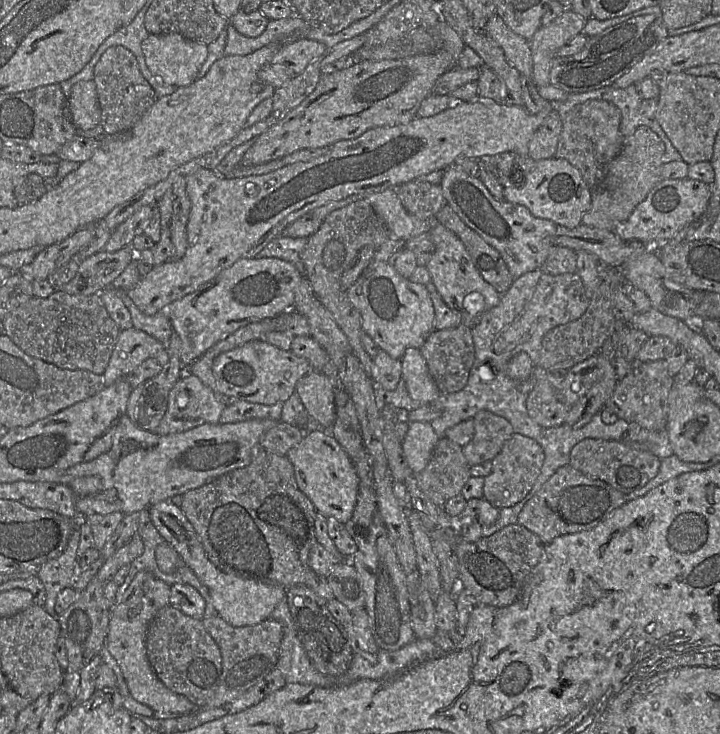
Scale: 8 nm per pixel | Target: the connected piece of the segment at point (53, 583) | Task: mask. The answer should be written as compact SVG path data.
M81 516L73 518L75 527L70 535L63 553L41 566L37 577L41 580L46 591L46 601L43 608L52 616L57 616L54 605L58 594L72 585L79 568L77 549L80 540Z

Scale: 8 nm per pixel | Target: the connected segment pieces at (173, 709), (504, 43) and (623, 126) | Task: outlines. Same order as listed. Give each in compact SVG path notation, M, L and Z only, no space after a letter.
M147 571L139 572L124 592L121 601L112 609L106 635L106 649L116 660L131 696L149 708L164 713L186 715L196 705L184 695L165 686L154 672L147 655L146 637L149 625L157 612L169 605L171 586Z
M497 13L487 21L486 36L503 49L509 63L522 75L533 78L530 41L513 32Z
M632 84L626 88L614 88L612 86L606 86L597 90L592 90L583 93L569 94L568 98L562 102L551 102L552 107L558 110L562 123L565 114L567 114L573 107L578 104L584 103L587 100L606 100L613 103L621 112L620 132L626 138L632 135L635 130L642 125L650 127L654 130L665 144L665 153L663 155L663 162L668 163L672 161L682 160L680 152L673 145L672 141L667 136L661 125L656 119L656 110L659 104L660 98L644 99L642 98L636 89L636 84Z

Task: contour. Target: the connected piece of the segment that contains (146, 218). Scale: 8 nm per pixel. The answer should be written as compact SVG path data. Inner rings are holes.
M157 203L142 207L115 229L103 250L116 252L124 247L132 247L133 239L138 235L144 234L145 228L158 210Z

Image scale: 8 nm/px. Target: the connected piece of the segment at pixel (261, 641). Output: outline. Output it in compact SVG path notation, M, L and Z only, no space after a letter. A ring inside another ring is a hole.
M217 615L205 617L202 622L222 655L220 682L214 696L205 707L216 708L233 701L277 669L283 637L282 626L278 621L267 619L255 625L234 627Z

